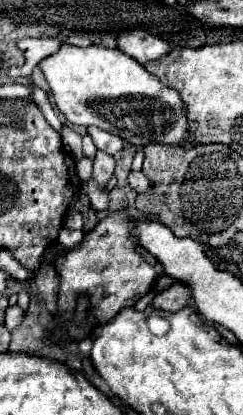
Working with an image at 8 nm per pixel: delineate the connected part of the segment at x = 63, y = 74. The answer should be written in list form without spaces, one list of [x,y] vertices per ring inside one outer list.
[[[61,42],[61,48],[43,58],[39,64],[39,70],[43,72],[53,100],[57,108],[65,114],[65,118],[75,124],[75,126],[97,126],[101,130],[107,130],[125,142],[133,146],[147,146],[151,142],[155,144],[171,144],[171,146],[181,146],[181,144],[191,144],[187,142],[187,108],[183,106],[183,100],[179,94],[165,84],[161,84],[153,74],[149,74],[139,62],[129,58],[117,48],[105,48],[105,46],[89,46],[89,48],[77,48],[67,42]]]

